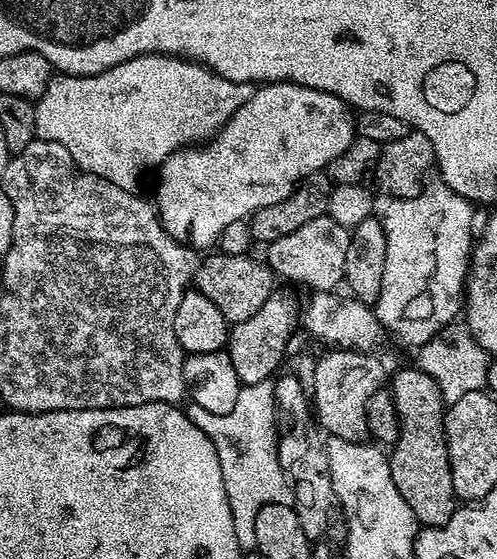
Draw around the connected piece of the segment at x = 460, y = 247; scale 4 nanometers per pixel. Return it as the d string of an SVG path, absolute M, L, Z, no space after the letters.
M433 181L422 185L419 196L392 199L383 213L387 264L383 264L383 286L375 313L386 335L394 334L411 348L431 340L462 311L465 275L475 245L474 203L446 183Z

